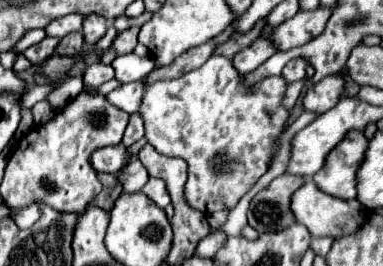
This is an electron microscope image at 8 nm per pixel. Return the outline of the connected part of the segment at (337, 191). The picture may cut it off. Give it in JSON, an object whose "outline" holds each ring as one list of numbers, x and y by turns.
{"outline":[[359,130,347,132,347,136,337,144,325,158,323,168,313,176,313,182,321,192,337,196,341,200,355,198,355,172,363,162,363,152,367,148,367,138]]}

